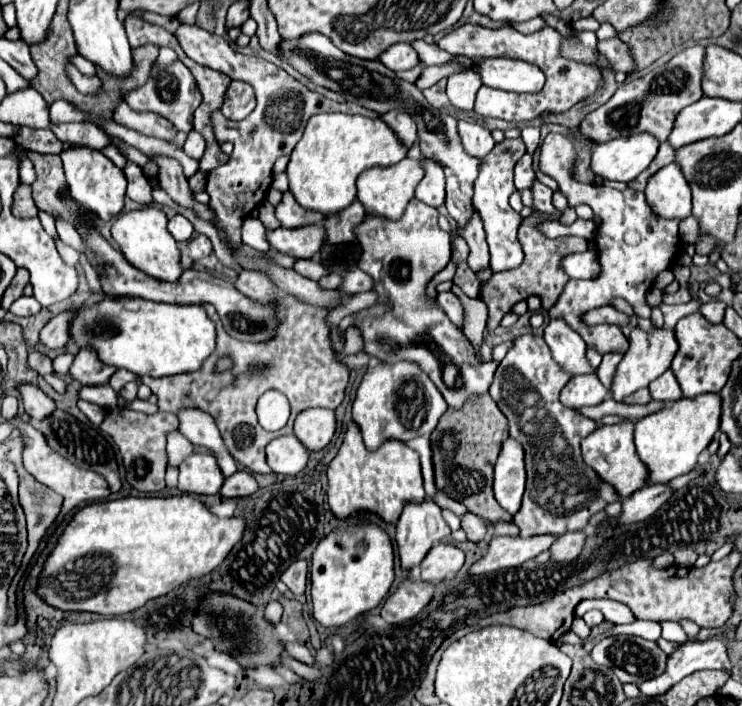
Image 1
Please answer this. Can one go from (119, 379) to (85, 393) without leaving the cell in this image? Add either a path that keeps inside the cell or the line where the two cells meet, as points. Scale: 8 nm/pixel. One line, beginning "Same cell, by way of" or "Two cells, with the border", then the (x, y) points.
Two cells, with the border (109, 383), (110, 386), (117, 393)

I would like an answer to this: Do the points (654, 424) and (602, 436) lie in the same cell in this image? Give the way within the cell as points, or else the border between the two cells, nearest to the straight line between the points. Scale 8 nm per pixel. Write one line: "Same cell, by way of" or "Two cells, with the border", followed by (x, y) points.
Two cells, with the border (635, 421), (633, 439), (638, 456), (650, 469), (649, 483)

